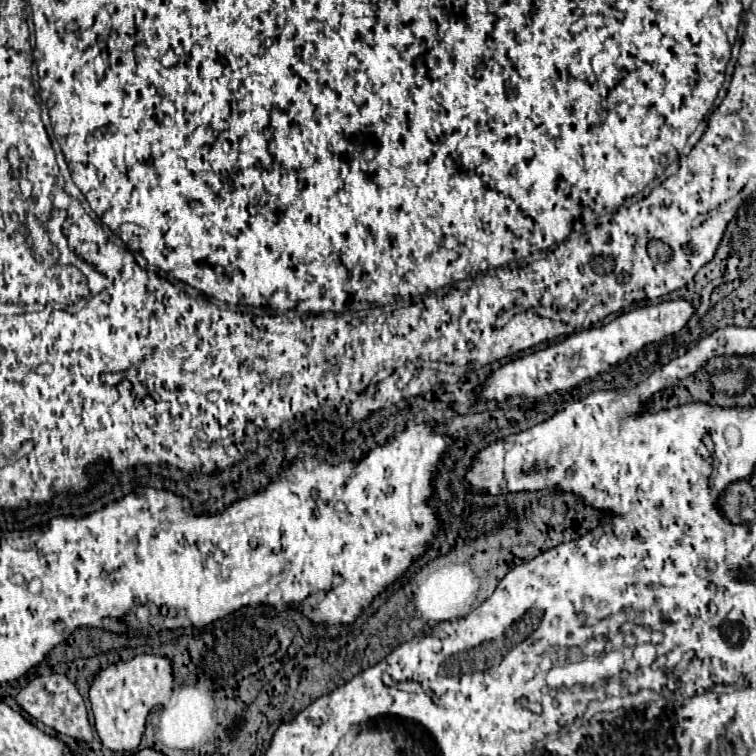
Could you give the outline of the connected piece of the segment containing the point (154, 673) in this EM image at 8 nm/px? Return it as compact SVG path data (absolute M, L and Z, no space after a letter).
M138 654L132 660L120 660L100 668L90 688L90 704L96 720L96 730L104 746L114 752L132 752L138 748L148 712L164 704L174 690L172 662L158 654Z

